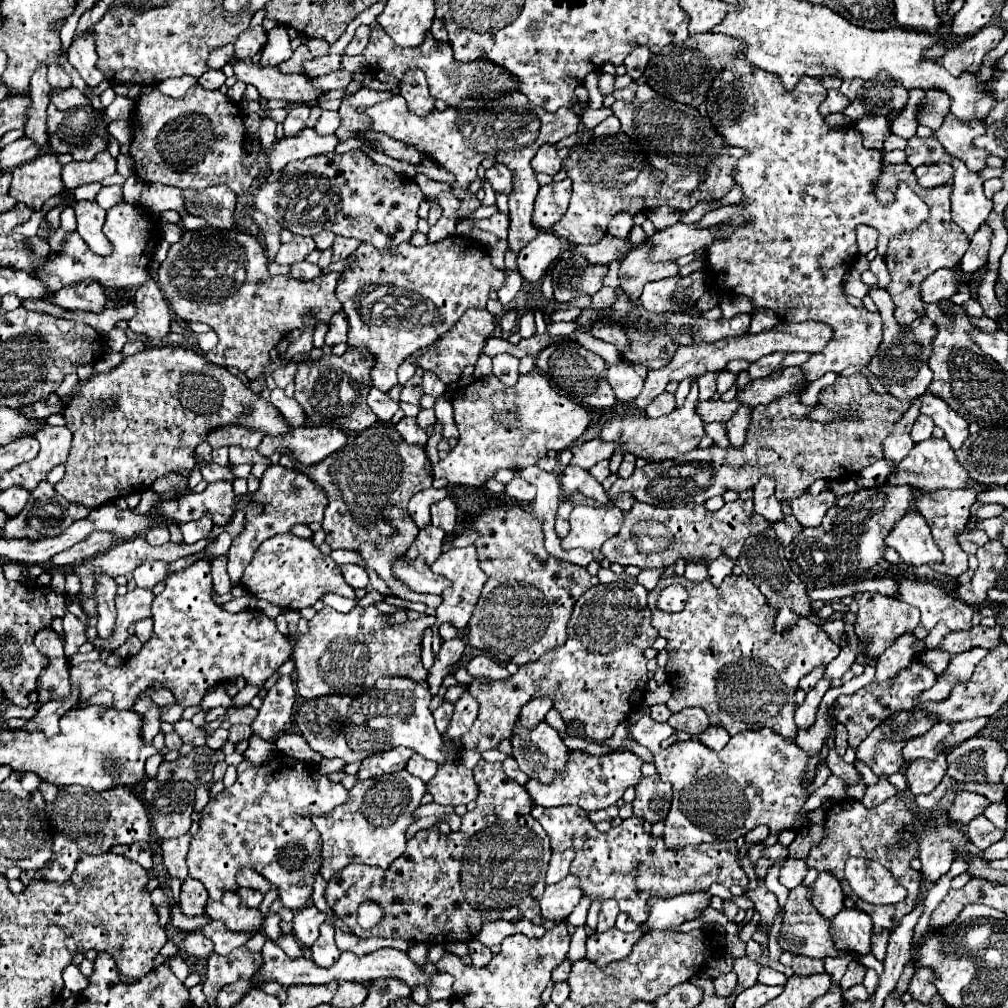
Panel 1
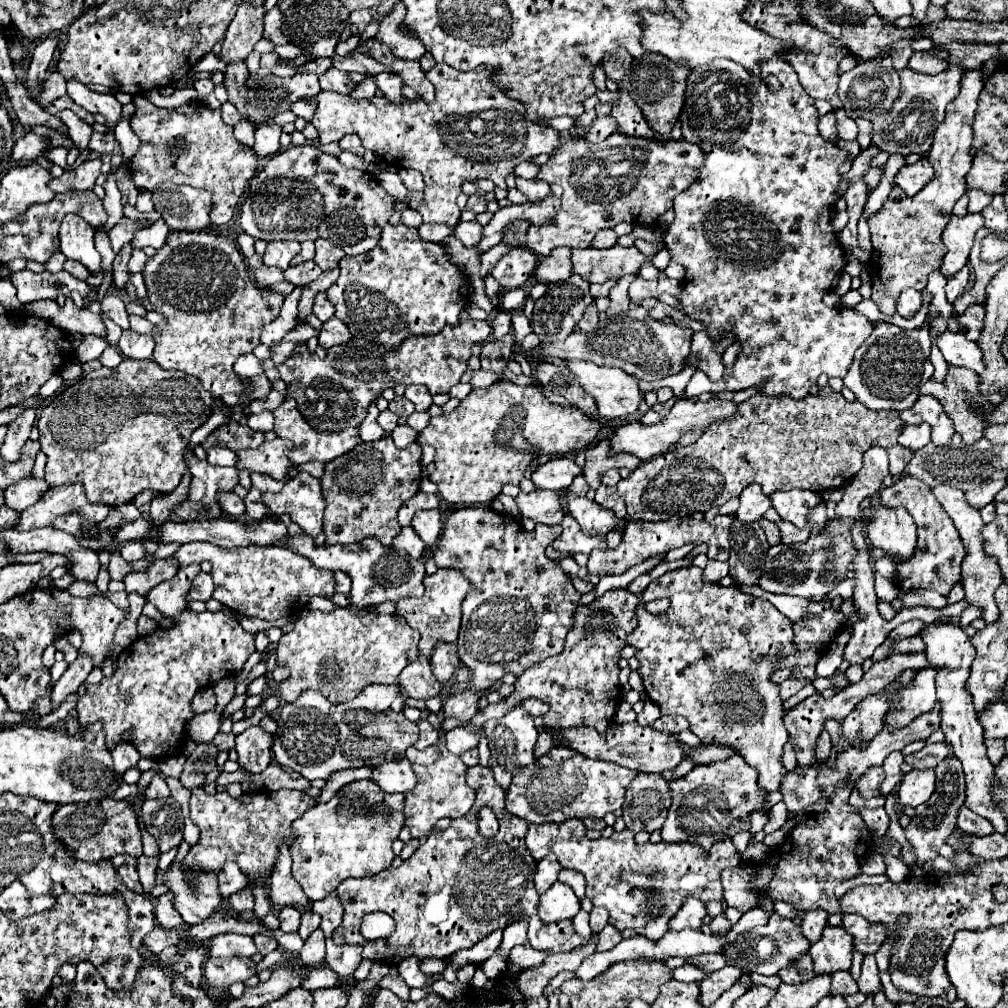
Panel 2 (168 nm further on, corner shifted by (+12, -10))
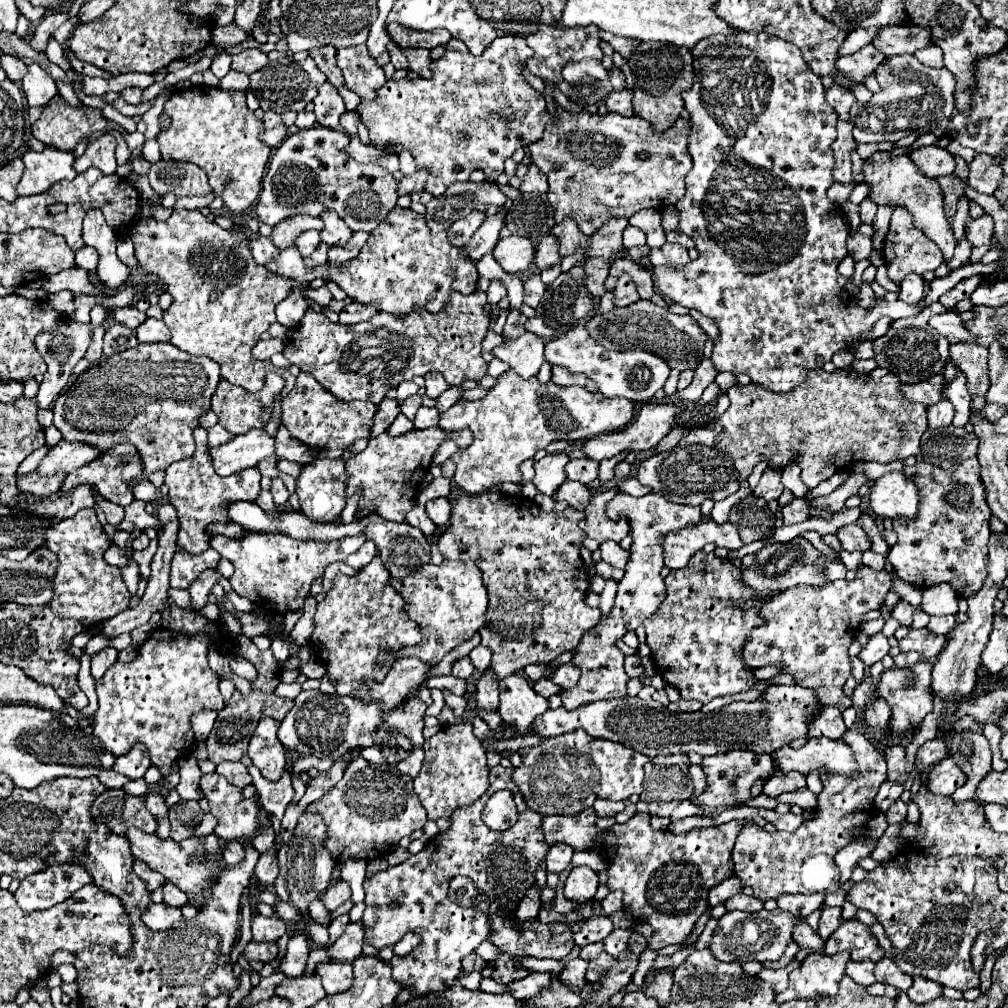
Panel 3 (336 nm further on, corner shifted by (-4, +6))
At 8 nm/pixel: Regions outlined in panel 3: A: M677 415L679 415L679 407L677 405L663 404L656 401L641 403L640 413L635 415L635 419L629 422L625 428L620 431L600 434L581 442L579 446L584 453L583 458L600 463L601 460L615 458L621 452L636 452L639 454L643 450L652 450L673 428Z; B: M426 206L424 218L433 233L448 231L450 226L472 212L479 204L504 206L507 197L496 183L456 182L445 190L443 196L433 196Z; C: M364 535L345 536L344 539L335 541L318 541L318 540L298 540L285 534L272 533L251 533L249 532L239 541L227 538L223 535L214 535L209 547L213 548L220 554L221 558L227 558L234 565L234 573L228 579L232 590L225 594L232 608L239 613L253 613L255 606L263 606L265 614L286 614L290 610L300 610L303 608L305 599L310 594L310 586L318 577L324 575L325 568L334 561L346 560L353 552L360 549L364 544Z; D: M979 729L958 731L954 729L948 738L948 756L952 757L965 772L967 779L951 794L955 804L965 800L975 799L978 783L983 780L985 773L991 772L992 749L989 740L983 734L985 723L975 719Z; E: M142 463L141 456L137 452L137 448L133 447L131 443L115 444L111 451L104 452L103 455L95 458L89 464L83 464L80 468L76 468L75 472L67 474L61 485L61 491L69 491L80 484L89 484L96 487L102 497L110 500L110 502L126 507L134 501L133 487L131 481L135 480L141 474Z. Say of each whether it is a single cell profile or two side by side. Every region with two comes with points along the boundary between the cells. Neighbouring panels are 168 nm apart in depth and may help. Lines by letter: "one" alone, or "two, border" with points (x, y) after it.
A: one
B: one
C: two, border (232, 590), (243, 597), (247, 597), (255, 605)
D: one
E: one

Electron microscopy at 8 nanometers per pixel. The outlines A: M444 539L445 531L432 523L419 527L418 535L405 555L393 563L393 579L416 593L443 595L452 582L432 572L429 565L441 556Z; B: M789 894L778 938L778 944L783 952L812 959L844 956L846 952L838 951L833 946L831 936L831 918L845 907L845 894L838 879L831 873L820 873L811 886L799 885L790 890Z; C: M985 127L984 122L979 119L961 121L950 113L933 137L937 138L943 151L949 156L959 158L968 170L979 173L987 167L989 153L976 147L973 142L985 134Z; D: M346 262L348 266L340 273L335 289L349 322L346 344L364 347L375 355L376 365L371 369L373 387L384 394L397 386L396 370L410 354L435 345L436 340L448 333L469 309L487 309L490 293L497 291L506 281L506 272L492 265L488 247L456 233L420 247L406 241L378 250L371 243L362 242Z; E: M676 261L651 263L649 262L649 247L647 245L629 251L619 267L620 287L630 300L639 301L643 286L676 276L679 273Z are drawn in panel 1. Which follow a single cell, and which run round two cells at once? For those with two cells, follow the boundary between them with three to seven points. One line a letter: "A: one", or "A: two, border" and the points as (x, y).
A: two, border (405, 555), (411, 559), (420, 555), (428, 565)
B: two, border (809, 886), (811, 904), (822, 917), (830, 920)
C: one
D: one
E: one

